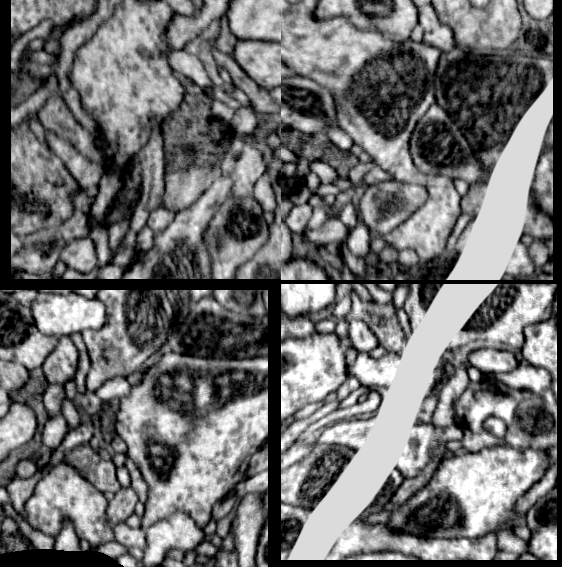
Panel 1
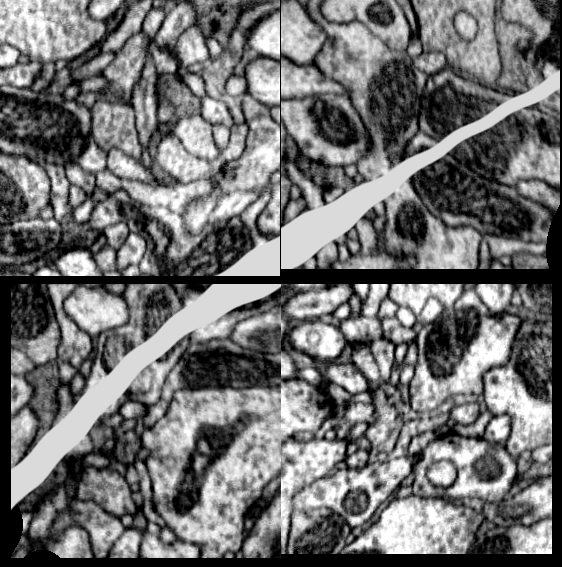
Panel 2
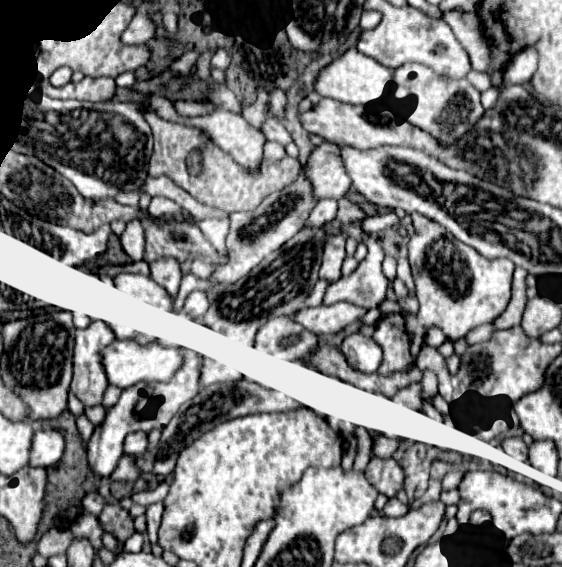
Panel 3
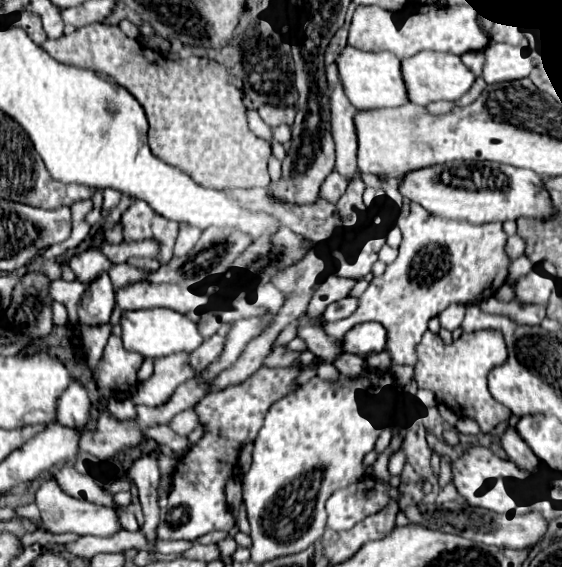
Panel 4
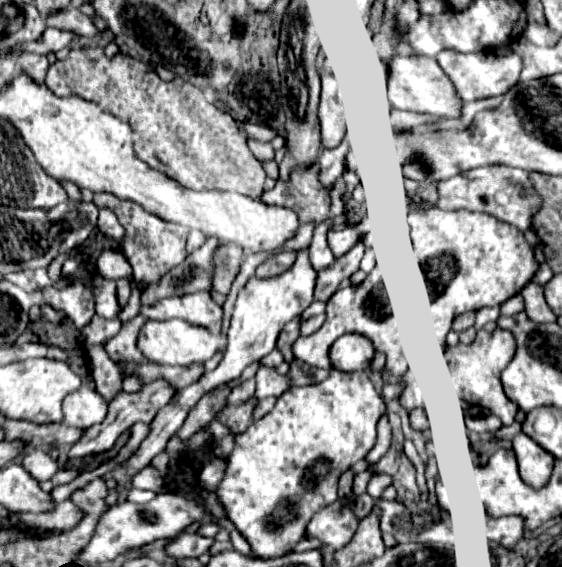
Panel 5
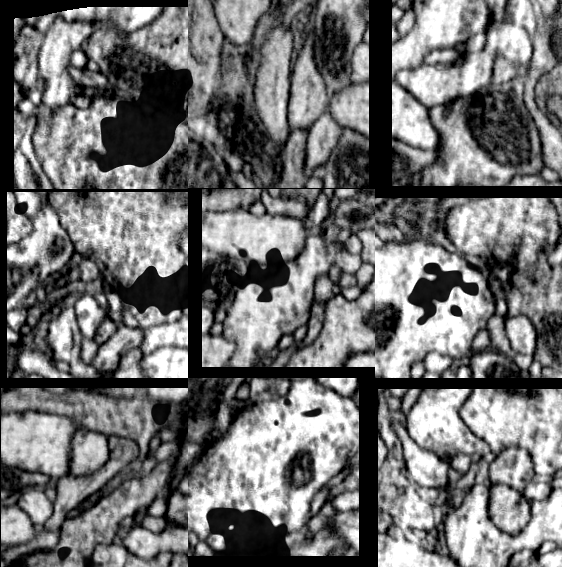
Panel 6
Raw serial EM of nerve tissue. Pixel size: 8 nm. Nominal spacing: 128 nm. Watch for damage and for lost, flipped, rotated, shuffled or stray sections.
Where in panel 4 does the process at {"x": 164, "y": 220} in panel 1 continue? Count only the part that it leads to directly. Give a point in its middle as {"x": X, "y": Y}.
{"x": 188, "y": 237}

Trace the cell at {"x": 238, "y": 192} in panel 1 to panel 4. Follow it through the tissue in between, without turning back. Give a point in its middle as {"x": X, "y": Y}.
{"x": 344, "y": 133}

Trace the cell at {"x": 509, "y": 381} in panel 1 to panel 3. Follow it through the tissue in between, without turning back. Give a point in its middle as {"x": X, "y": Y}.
{"x": 544, "y": 456}

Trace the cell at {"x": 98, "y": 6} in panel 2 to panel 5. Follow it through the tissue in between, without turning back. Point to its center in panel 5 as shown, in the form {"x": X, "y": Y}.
{"x": 54, "y": 39}

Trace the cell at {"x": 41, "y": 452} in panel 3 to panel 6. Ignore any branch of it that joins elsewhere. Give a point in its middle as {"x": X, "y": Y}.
{"x": 89, "y": 452}

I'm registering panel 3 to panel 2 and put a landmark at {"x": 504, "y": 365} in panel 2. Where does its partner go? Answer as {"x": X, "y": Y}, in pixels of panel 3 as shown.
{"x": 543, "y": 392}

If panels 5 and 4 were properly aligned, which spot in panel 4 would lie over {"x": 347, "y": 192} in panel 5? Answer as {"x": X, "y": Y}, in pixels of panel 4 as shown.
{"x": 365, "y": 192}

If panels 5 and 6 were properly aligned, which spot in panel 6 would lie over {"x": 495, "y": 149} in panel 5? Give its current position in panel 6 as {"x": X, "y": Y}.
{"x": 452, "y": 166}

